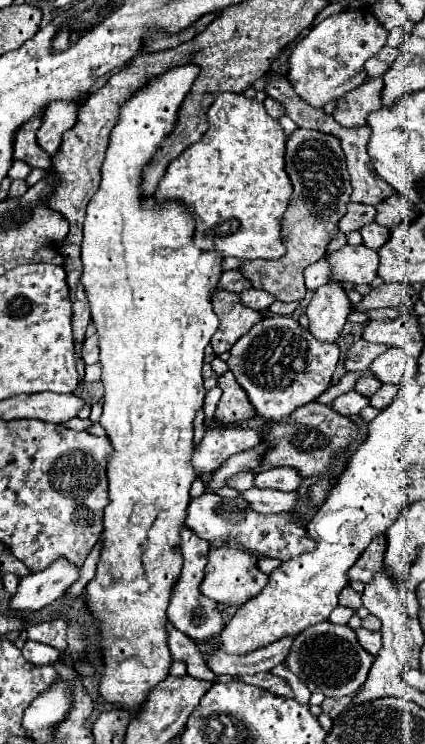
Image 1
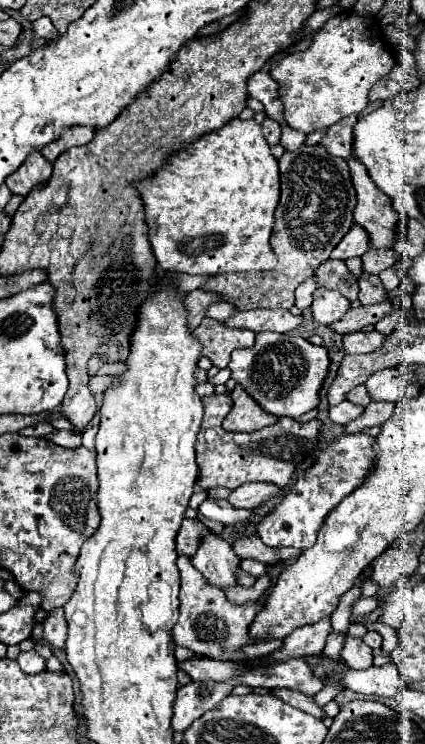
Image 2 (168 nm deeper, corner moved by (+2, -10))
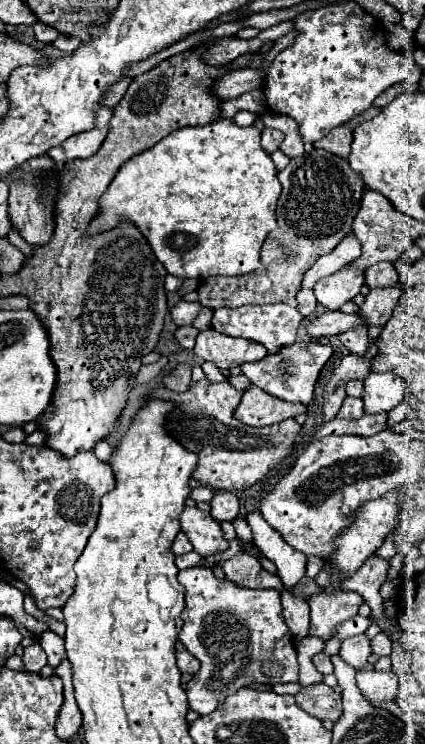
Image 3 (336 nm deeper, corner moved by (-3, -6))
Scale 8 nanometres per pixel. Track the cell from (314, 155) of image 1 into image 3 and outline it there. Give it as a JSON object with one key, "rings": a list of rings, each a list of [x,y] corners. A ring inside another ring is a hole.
{"rings":[[[314,149],[310,155],[292,159],[288,167],[278,173],[278,179],[282,183],[276,209],[278,227],[266,237],[260,251],[260,261],[266,265],[262,273],[270,283],[264,285],[250,277],[208,277],[198,289],[200,303],[204,307],[242,307],[278,303],[288,297],[296,297],[304,273],[316,263],[316,259],[328,255],[350,233],[352,221],[360,209],[364,183],[350,169],[346,159]]]}

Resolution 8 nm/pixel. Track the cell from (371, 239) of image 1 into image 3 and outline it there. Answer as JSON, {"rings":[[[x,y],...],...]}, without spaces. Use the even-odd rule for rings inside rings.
{"rings":[[[380,261],[366,273],[366,285],[368,289],[380,289],[380,287],[394,287],[398,285],[398,271],[390,261]]]}

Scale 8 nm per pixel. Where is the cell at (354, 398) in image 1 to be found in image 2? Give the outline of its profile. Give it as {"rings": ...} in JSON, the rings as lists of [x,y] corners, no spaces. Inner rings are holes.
{"rings":[[[347,399],[341,401],[341,403],[337,403],[337,405],[333,405],[333,407],[329,407],[329,417],[331,417],[331,421],[335,421],[335,423],[339,423],[339,425],[347,425],[349,421],[357,419],[361,413],[363,413],[363,409],[361,409],[359,405],[349,403]]]}

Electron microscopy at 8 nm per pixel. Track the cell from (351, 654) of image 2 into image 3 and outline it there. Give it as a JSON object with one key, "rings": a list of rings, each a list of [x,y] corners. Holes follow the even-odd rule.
{"rings":[[[354,635],[350,639],[344,639],[342,641],[342,647],[340,647],[340,657],[352,665],[354,669],[360,669],[368,657],[370,657],[372,649],[370,649],[370,639],[366,635]]]}

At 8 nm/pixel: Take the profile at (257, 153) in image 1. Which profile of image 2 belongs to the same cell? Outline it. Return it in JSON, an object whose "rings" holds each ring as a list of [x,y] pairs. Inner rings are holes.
{"rings":[[[231,119],[223,127],[209,131],[193,141],[185,151],[173,155],[151,181],[141,181],[141,199],[145,203],[145,221],[149,225],[149,241],[163,271],[177,273],[249,273],[269,271],[277,263],[269,237],[275,223],[275,207],[279,199],[279,167],[265,141],[261,125],[255,119]]]}

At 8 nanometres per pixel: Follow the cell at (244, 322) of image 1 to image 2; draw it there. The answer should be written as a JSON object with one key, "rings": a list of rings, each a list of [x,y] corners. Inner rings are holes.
{"rings":[[[205,317],[201,325],[193,331],[193,335],[203,343],[203,355],[213,361],[219,369],[227,367],[229,355],[235,349],[251,347],[255,343],[255,333],[245,329],[225,327],[221,321]]]}

